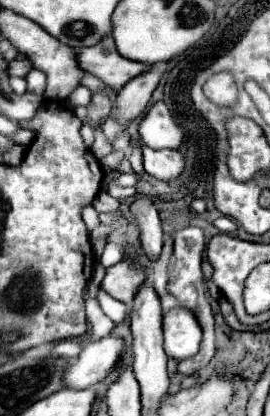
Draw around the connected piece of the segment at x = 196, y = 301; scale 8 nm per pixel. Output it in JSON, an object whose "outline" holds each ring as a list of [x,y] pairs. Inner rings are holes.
{"outline":[[[186,227],[186,229],[174,233],[176,263],[174,263],[174,271],[168,279],[168,289],[186,309],[190,309],[196,315],[196,319],[200,321],[200,325],[204,329],[204,341],[202,341],[200,351],[194,357],[184,359],[184,361],[178,363],[178,371],[182,375],[194,375],[198,369],[206,367],[210,363],[210,359],[214,357],[214,315],[212,315],[212,309],[210,309],[210,301],[206,297],[206,281],[204,281],[204,275],[202,275],[204,249],[206,249],[206,239],[204,239],[204,231],[200,227]]]}

